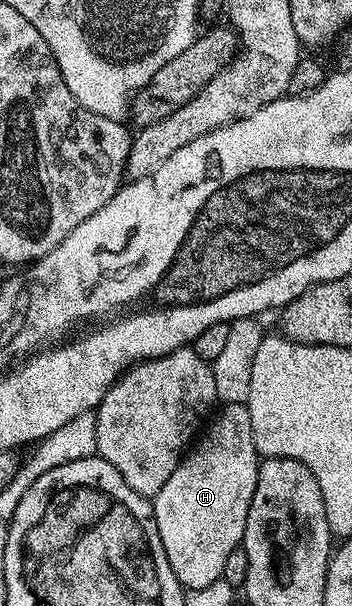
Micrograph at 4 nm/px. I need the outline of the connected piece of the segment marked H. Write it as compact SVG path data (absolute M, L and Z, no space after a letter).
M241 403L224 405L210 419L209 425L202 431L198 441L184 453L173 476L165 480L161 492L155 494L153 505L157 532L161 536L161 544L165 548L169 568L173 568L177 580L187 590L200 590L223 577L225 560L228 559L229 552L241 546L245 520L249 516L249 504L253 500L253 492L257 484L260 461L261 455L255 447L253 424L246 405Z

